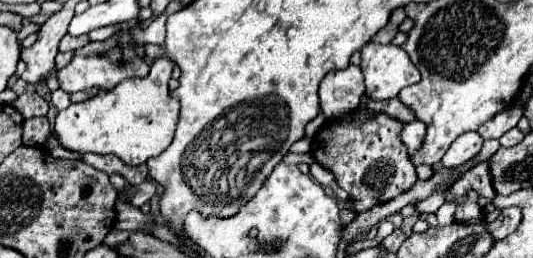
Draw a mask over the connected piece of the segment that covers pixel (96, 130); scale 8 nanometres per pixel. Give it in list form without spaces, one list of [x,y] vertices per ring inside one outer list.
[[[156,59],[144,79],[124,79],[114,89],[100,91],[96,97],[72,103],[60,111],[56,115],[56,135],[60,143],[78,153],[114,153],[128,165],[140,165],[160,155],[174,137],[180,111],[178,98],[170,97],[168,63],[166,59]]]

